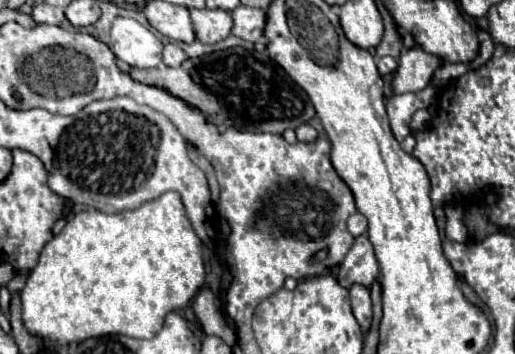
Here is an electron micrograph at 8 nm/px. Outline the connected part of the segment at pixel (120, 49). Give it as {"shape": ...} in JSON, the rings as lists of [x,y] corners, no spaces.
{"shape":[[[117,17],[111,27],[111,43],[115,55],[131,67],[161,65],[163,43],[141,23],[129,17]]]}

